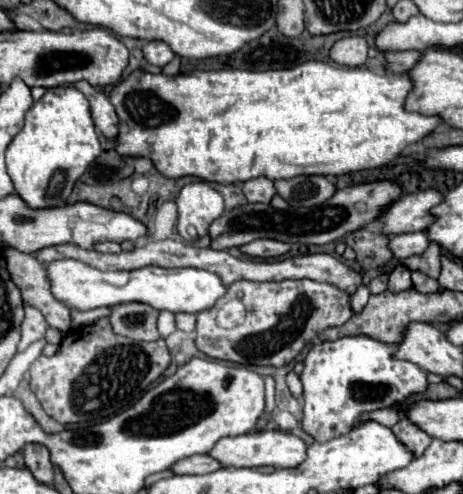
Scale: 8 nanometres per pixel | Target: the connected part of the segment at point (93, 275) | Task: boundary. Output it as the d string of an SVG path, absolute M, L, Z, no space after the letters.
M56 260L48 264L46 274L50 278L52 294L74 310L94 310L102 306L112 308L116 304L140 302L152 306L154 310L170 310L174 314L178 312L198 314L206 308L212 308L214 302L226 292L226 286L220 282L216 274L198 268L168 270L160 266L146 266L138 270L102 272L80 260Z

